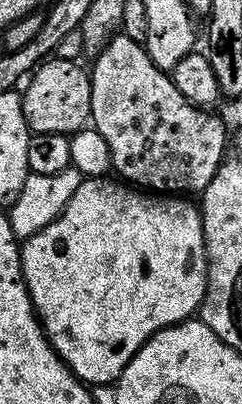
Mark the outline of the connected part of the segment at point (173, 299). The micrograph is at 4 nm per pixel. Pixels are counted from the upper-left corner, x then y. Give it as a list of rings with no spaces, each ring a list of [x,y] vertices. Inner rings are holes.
[[[87,177],[81,185],[77,185],[77,193],[69,197],[61,215],[33,237],[22,240],[19,256],[23,266],[23,280],[27,282],[27,292],[31,294],[35,314],[43,325],[43,332],[47,334],[51,348],[58,353],[67,370],[73,372],[80,381],[88,385],[114,384],[145,340],[161,329],[192,318],[198,312],[207,288],[207,254],[203,240],[203,216],[200,208],[196,204],[194,207],[190,201],[190,198],[175,193],[148,193],[115,177]]]

